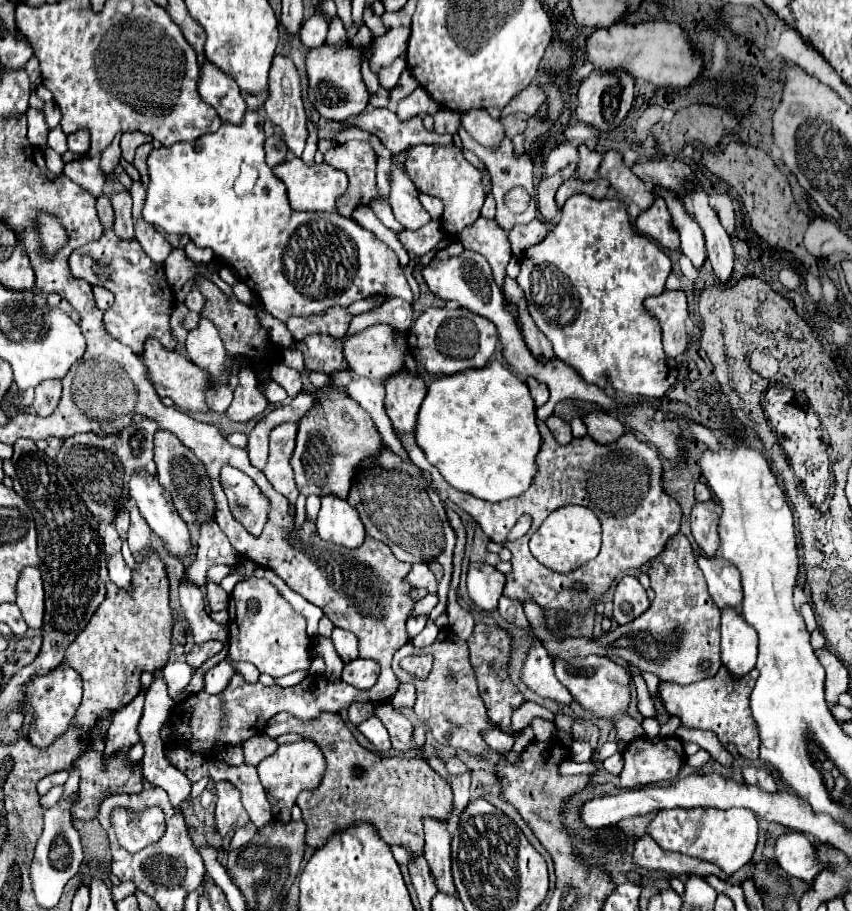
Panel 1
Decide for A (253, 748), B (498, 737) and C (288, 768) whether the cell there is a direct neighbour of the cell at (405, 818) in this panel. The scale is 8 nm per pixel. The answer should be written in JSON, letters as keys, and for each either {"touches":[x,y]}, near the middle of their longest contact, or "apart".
{"A":{"touches":[268,734]},"B":"apart","C":{"touches":[324,770]}}

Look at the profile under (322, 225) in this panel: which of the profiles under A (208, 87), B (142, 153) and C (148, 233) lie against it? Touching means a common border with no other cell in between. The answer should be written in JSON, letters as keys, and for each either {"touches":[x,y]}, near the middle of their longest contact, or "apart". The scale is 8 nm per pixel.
{"A":{"touches":[235,123]},"B":{"touches":[148,168]},"C":{"touches":[153,225]}}

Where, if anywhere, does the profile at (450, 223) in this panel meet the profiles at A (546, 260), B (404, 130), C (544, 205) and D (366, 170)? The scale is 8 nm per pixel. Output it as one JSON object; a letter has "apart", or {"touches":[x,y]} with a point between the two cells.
{"A":"apart","B":{"touches":[430,144]},"C":"apart","D":"apart"}

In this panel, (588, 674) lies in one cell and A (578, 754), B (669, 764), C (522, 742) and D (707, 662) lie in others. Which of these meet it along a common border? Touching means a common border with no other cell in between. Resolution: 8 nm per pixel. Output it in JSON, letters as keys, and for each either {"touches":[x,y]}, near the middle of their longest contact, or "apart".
{"A":"apart","B":{"touches":[636,738]},"C":"apart","D":{"touches":[580,657]}}

